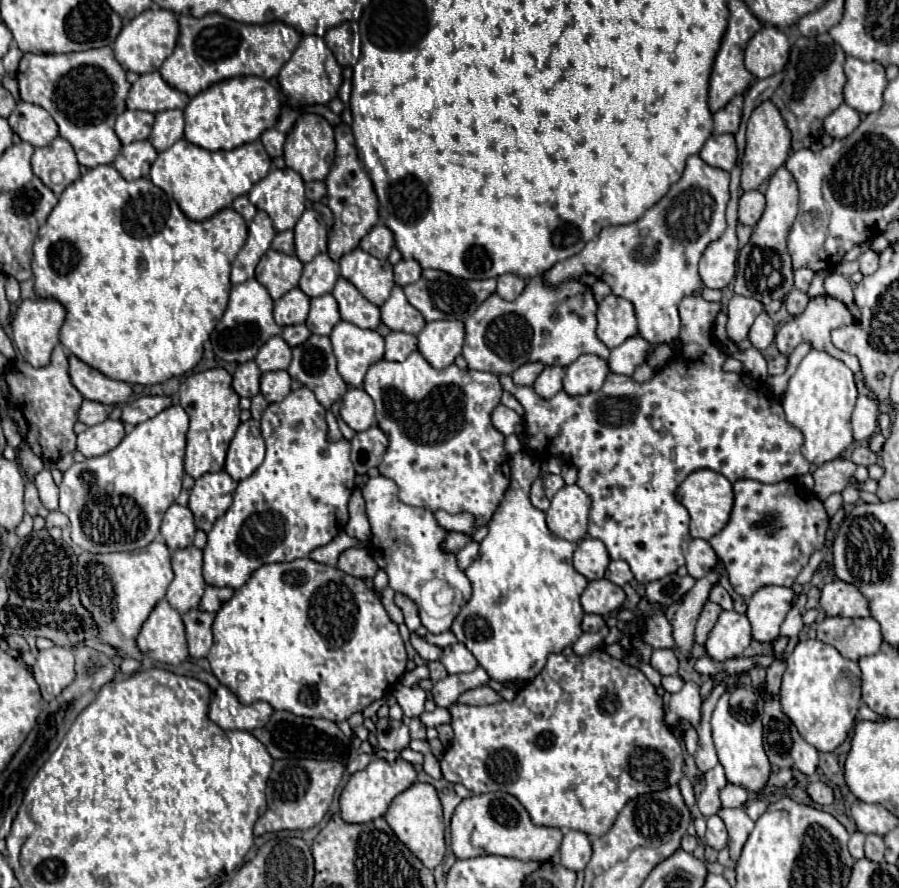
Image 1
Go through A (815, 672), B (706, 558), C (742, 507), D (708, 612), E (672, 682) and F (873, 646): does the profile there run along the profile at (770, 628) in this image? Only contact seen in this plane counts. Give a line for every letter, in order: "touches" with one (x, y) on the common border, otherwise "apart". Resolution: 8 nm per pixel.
A: apart
B: apart
C: touches (768, 585)
D: apart
E: apart
F: apart

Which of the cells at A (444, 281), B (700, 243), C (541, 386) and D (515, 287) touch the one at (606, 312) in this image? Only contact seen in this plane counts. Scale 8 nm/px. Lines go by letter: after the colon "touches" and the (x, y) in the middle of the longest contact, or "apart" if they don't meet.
A: apart
B: touches (632, 306)
C: apart
D: apart

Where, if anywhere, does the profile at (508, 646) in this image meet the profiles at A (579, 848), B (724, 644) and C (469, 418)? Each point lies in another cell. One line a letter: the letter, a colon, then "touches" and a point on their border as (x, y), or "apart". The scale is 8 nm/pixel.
A: apart
B: apart
C: touches (504, 493)

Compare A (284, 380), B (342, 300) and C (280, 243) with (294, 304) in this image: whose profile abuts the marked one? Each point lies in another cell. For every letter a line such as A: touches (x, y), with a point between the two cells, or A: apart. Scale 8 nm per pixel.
A: apart
B: apart
C: apart

